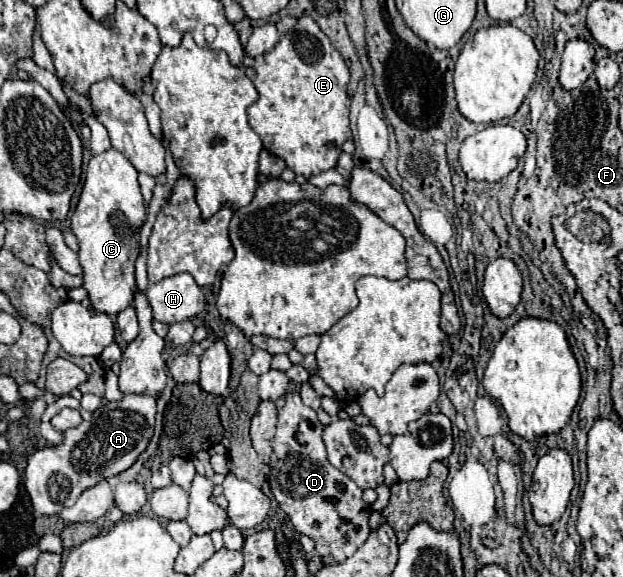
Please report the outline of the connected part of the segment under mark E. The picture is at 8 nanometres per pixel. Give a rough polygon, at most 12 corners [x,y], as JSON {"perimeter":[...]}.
{"perimeter":[[300,17],[256,57],[250,127],[306,179],[336,167],[342,55]]}

